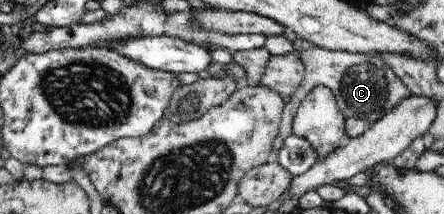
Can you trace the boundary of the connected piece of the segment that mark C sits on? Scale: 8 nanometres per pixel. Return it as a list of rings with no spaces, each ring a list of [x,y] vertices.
[[[275,34],[275,35],[272,35],[272,36],[267,36],[267,37],[266,37],[266,44],[264,45],[264,47],[267,48],[267,49],[269,50],[269,53],[271,53],[272,55],[285,55],[285,53],[291,53],[291,52],[293,52],[293,51],[295,51],[295,52],[297,52],[297,53],[300,53],[300,56],[301,56],[301,58],[302,58],[302,60],[303,60],[303,63],[306,65],[306,75],[305,75],[305,77],[304,77],[304,80],[299,84],[299,87],[295,90],[295,93],[292,93],[291,99],[290,99],[290,102],[289,102],[289,105],[286,106],[286,107],[284,108],[284,111],[283,111],[283,113],[282,113],[282,120],[281,120],[281,123],[280,123],[280,130],[279,130],[278,136],[274,139],[274,144],[272,145],[272,151],[271,151],[271,152],[274,154],[274,157],[277,156],[277,152],[280,150],[280,147],[281,147],[281,145],[282,145],[282,143],[283,143],[283,139],[285,139],[285,137],[289,137],[289,134],[292,133],[292,131],[291,131],[291,123],[293,123],[293,117],[294,117],[294,115],[295,115],[295,111],[296,111],[298,105],[301,103],[301,101],[303,101],[303,99],[305,99],[305,96],[306,96],[312,89],[315,89],[315,87],[317,87],[318,85],[322,85],[322,86],[325,86],[325,87],[328,87],[329,89],[331,89],[331,91],[333,92],[333,94],[335,94],[335,97],[336,97],[336,100],[337,100],[339,109],[344,113],[344,115],[345,115],[346,117],[348,117],[348,118],[354,117],[354,118],[357,118],[357,119],[364,119],[365,121],[370,121],[371,123],[375,123],[378,119],[381,119],[381,117],[383,117],[383,116],[386,114],[386,112],[391,111],[391,109],[393,109],[399,102],[401,102],[401,101],[404,100],[405,98],[409,98],[409,93],[410,93],[410,91],[409,91],[409,89],[407,89],[407,86],[405,85],[405,83],[403,83],[403,80],[393,71],[393,69],[391,69],[391,67],[389,67],[389,64],[386,63],[386,61],[385,61],[383,58],[381,58],[379,55],[359,54],[359,53],[354,53],[354,54],[353,54],[353,53],[347,53],[347,52],[345,52],[345,51],[331,51],[331,50],[327,50],[327,49],[321,49],[320,47],[317,47],[317,46],[314,47],[314,48],[307,49],[307,50],[305,50],[305,51],[298,52],[298,51],[294,50],[293,45],[291,44],[291,42],[292,42],[292,41],[288,41],[287,39],[285,39],[285,38],[283,37],[283,35],[278,36],[277,34]]]

